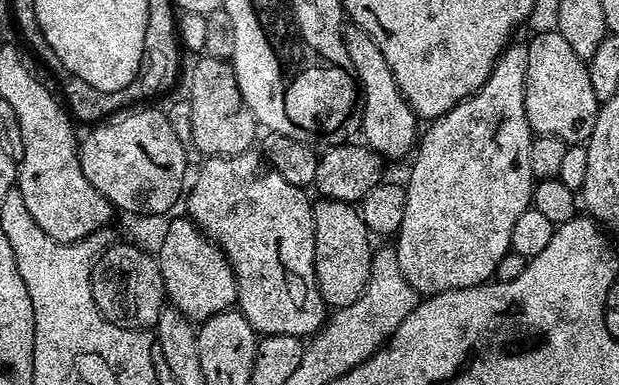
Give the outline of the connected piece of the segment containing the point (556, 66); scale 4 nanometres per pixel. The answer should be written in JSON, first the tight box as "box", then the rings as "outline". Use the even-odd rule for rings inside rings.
{"box":[525,31,600,143],"outline":[[[558,31],[539,33],[529,41],[529,67],[525,75],[525,115],[536,134],[568,143],[583,143],[597,123],[600,102],[589,83],[587,61],[561,39]]]}

